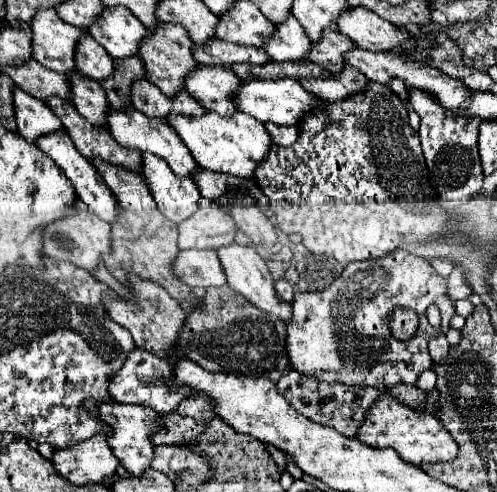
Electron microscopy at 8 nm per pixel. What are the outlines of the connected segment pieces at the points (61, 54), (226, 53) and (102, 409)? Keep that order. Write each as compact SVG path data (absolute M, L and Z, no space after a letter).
M54 8L38 10L32 20L32 58L54 72L62 72L62 74L68 72L74 68L74 52L76 52L76 42L80 34L82 34L82 28L76 28L60 20Z
M212 38L206 44L194 44L194 60L202 66L226 66L234 62L248 62L248 64L266 64L270 56L262 52L262 48L246 48L242 44L230 44L226 40Z
M98 404L98 418L110 426L110 434L108 434L108 444L114 452L114 456L122 462L122 466L134 474L140 476L152 462L154 458L154 446L152 446L152 432L156 428L162 426L162 420L158 416L158 412L146 408L146 406L130 406L130 404Z

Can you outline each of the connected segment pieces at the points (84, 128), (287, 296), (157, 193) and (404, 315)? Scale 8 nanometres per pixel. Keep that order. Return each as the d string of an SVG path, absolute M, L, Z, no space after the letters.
M52 96L46 100L46 104L62 120L64 130L68 132L74 146L78 148L78 152L84 158L98 156L110 164L118 164L132 172L138 172L138 168L140 168L138 150L122 148L120 144L116 144L114 138L110 136L110 132L106 132L102 126L94 126L86 118L82 118L70 100Z
M282 278L282 280L276 280L274 288L276 288L276 294L278 294L280 300L284 300L284 302L292 302L292 298L294 298L294 288L292 288L290 284L286 284L284 278Z
M142 152L140 172L162 214L172 222L180 224L196 212L200 192L192 178L176 176L160 156L150 152Z
M396 308L390 312L390 332L398 340L410 340L418 330L418 314L412 308Z

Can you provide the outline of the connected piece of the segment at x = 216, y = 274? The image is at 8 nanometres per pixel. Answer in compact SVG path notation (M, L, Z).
M182 250L172 260L172 272L190 288L226 284L226 274L214 250Z

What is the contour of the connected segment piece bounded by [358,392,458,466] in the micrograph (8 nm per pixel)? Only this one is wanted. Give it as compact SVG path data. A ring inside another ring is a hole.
M382 392L370 406L364 424L358 428L358 440L374 448L394 448L404 462L420 466L422 462L446 462L458 454L458 444L442 428L442 424L430 412L418 412L398 402L388 392Z

